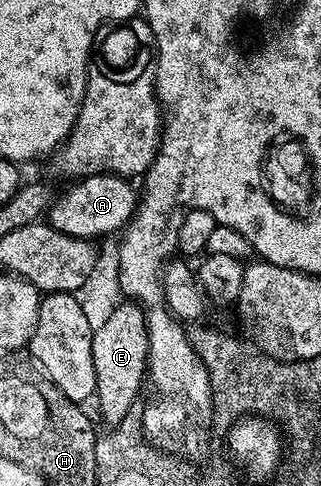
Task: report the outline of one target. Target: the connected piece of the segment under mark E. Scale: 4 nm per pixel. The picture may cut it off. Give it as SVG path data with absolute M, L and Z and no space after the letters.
M122 301L105 324L94 329L92 361L96 370L95 400L108 427L116 426L135 406L135 399L147 374L147 323L143 311L131 301Z

